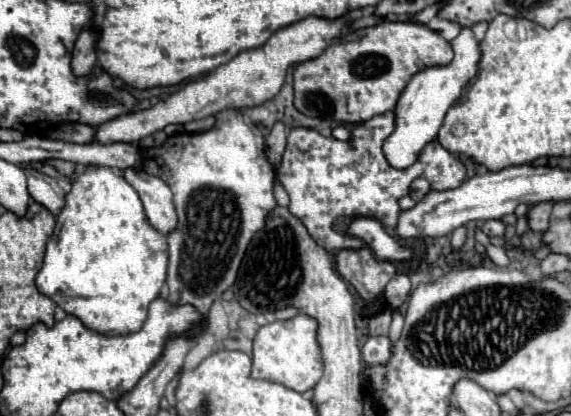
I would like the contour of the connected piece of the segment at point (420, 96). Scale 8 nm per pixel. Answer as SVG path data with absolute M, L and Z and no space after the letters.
M461 29L459 37L451 41L455 57L445 67L427 67L411 77L407 87L403 89L397 107L395 107L395 131L385 139L383 153L391 167L395 169L407 169L411 167L417 157L421 155L423 147L437 139L437 133L443 125L445 113L449 107L459 99L461 89L467 85L467 81L477 73L477 61L481 59L479 43L475 41L471 29Z

